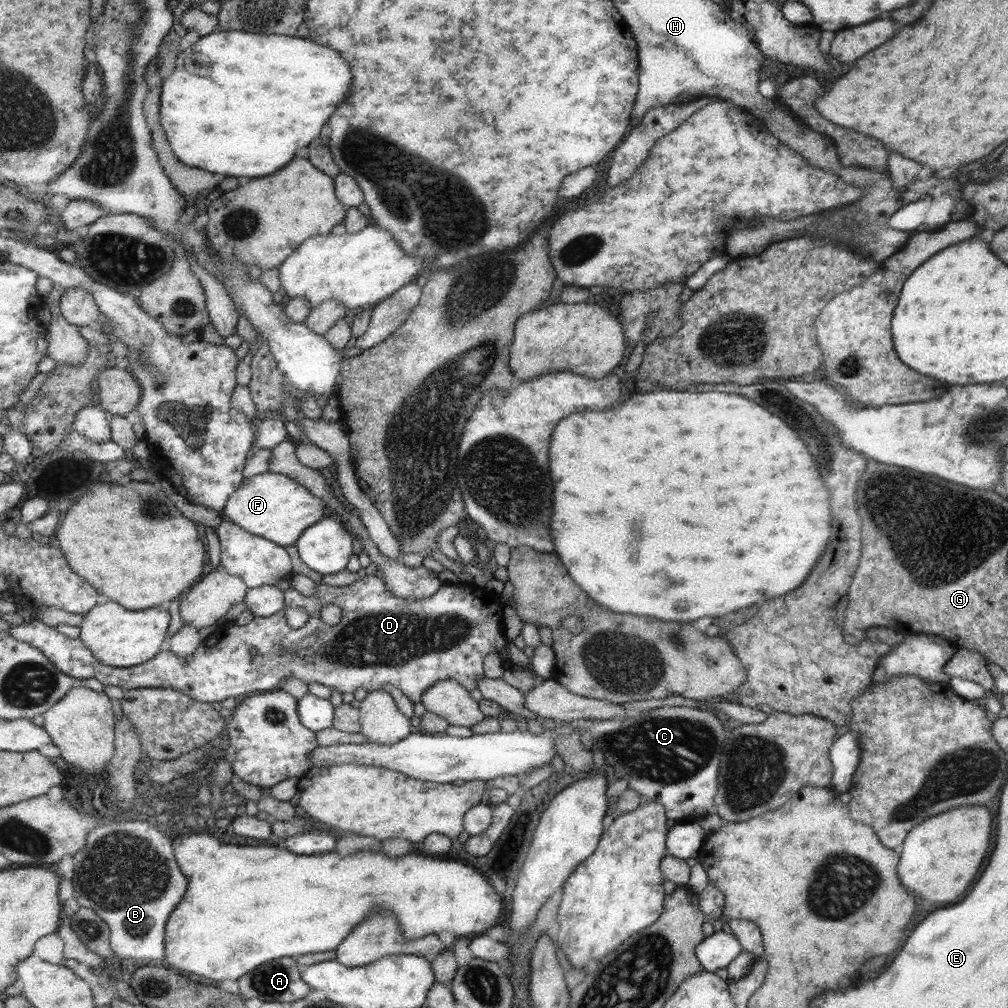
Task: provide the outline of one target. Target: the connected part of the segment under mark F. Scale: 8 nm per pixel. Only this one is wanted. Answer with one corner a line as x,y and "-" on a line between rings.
275,473
256,474
247,478
229,495
221,514
225,514
241,530
260,536
279,546
291,546
301,534
323,518
325,504
303,485
288,476

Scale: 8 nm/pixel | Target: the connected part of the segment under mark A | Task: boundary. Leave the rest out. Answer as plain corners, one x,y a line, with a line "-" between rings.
289,957
283,959
270,960
268,963
259,964
257,968
246,972
237,979
237,986
245,998
257,996
263,1003
289,1002
303,999
309,992
309,987
300,977
301,964
295,964

